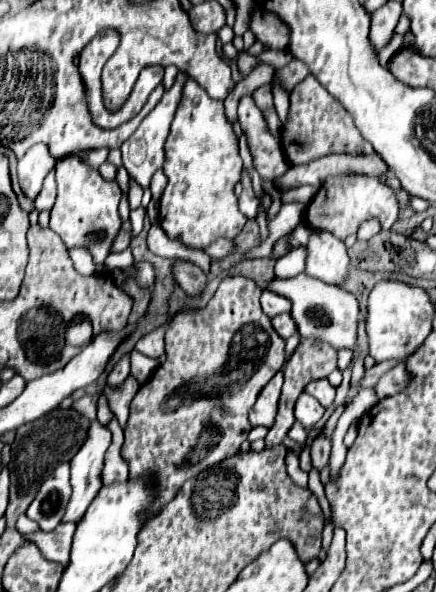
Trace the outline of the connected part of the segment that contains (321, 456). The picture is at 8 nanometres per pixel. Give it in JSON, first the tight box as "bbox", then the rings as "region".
{"bbox":[311,431,331,469],"region":[[[319,431],[313,437],[313,443],[311,443],[311,461],[313,461],[313,467],[323,469],[325,463],[329,461],[329,453],[331,453],[331,441],[323,435],[323,431]]]}

